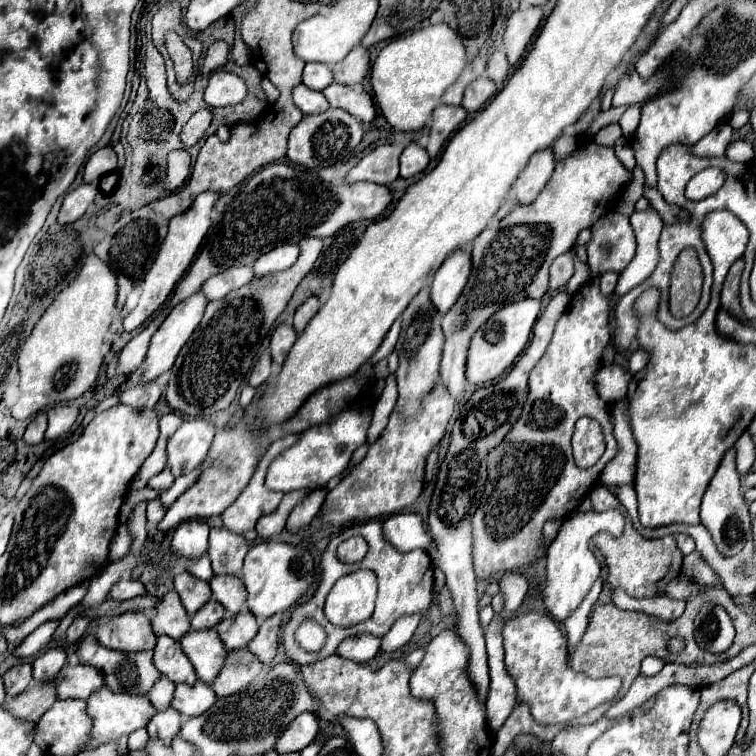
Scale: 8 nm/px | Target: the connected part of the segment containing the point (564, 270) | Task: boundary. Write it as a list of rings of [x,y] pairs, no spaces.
[[[567,251],[565,255],[559,255],[549,271],[549,287],[565,287],[567,281],[573,275],[573,251]]]

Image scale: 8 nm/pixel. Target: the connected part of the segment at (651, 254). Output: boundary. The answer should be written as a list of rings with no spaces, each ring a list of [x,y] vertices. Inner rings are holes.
[[[653,207],[647,211],[637,211],[631,215],[631,225],[637,237],[637,255],[619,275],[619,281],[615,287],[617,297],[631,291],[639,283],[643,283],[655,271],[659,261],[657,243],[659,243],[659,233],[663,229],[659,213]]]

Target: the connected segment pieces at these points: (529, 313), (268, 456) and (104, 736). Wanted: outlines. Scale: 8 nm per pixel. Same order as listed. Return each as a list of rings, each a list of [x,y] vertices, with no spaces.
[[[521,299],[519,303],[511,303],[503,309],[499,309],[473,337],[467,357],[467,381],[469,385],[485,385],[489,381],[499,379],[507,367],[519,357],[519,353],[525,349],[533,323],[539,317],[541,301],[539,299]]]
[[[285,435],[285,437],[277,439],[275,443],[271,443],[267,453],[261,457],[249,485],[235,499],[235,503],[231,507],[227,507],[221,515],[223,525],[229,531],[233,531],[233,533],[249,531],[255,527],[259,517],[263,517],[263,515],[267,515],[279,507],[283,493],[275,493],[275,491],[269,491],[265,487],[265,473],[267,473],[271,459],[275,459],[279,453],[283,453],[285,449],[295,445],[297,439],[299,439],[299,435]]]
[[[103,687],[103,689],[99,689],[97,693],[93,693],[89,697],[89,701],[87,701],[87,713],[93,719],[91,739],[87,741],[87,747],[81,747],[77,753],[97,749],[99,745],[117,741],[121,735],[131,735],[133,731],[137,731],[141,727],[147,727],[147,723],[151,721],[151,715],[155,715],[157,711],[155,711],[155,707],[151,707],[151,701],[147,697],[119,695],[119,693],[113,693],[109,687]]]

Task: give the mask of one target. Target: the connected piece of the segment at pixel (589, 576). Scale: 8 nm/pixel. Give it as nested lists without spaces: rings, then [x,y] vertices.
[[[619,509],[595,513],[573,513],[565,523],[561,525],[555,541],[549,545],[547,551],[547,581],[543,589],[543,603],[553,619],[563,621],[567,619],[583,601],[583,597],[589,593],[591,585],[599,577],[599,561],[589,551],[589,541],[595,533],[607,531],[611,535],[621,535],[625,529],[625,517]]]

